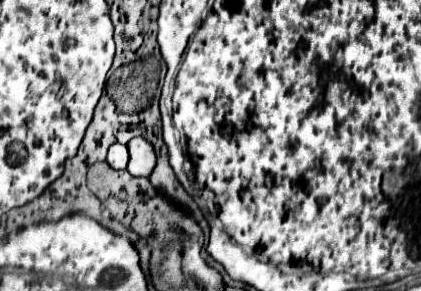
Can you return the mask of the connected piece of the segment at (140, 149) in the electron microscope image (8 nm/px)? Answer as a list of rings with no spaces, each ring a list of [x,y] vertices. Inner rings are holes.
[[[135,137],[127,143],[127,147],[131,155],[127,171],[133,173],[133,177],[149,177],[157,165],[157,155],[153,145],[143,137]]]

